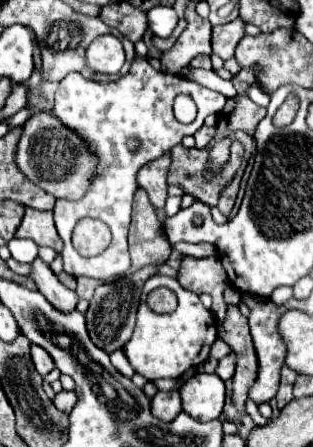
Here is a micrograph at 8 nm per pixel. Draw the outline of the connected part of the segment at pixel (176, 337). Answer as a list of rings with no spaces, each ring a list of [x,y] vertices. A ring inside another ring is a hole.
[[[154,275],[145,282],[137,311],[135,331],[133,331],[131,341],[123,347],[123,351],[129,363],[133,365],[133,369],[139,375],[143,375],[147,381],[171,379],[171,377],[175,379],[175,377],[181,377],[187,369],[205,363],[209,357],[211,343],[215,339],[217,339],[215,317],[211,315],[209,309],[203,307],[203,303],[199,301],[199,295],[183,289],[177,279],[171,279],[165,275]],[[157,287],[167,287],[177,295],[179,305],[173,313],[161,315],[147,307],[145,297],[149,291]]]

